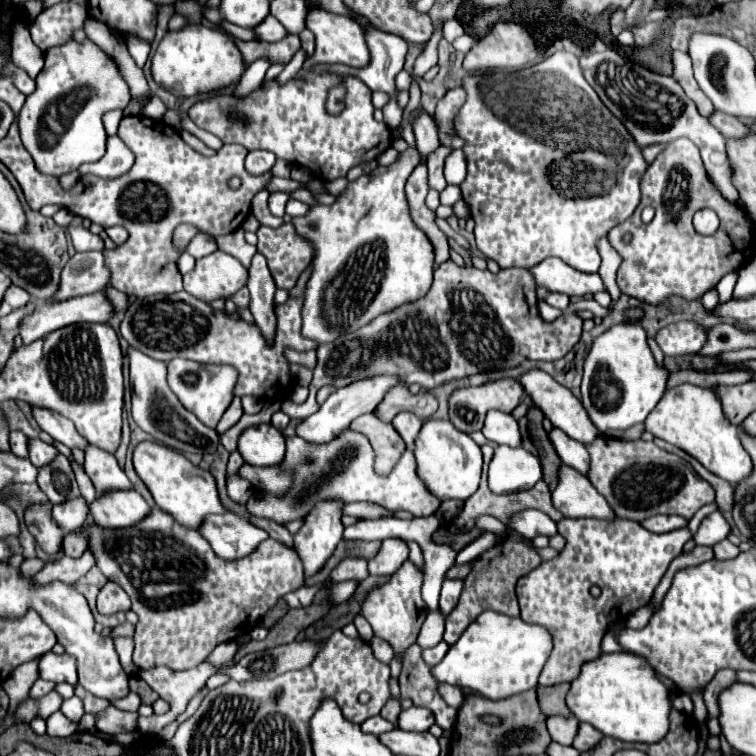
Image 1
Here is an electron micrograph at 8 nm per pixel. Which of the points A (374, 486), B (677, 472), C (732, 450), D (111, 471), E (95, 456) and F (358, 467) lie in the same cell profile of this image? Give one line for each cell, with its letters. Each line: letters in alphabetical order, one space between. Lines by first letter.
A F
B
C
D E

